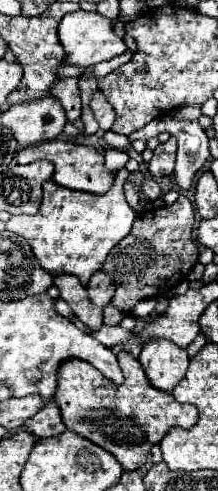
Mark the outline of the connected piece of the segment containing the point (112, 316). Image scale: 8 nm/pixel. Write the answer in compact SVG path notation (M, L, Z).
M109 303L107 307L103 307L103 311L105 311L103 321L105 321L107 325L119 325L119 321L125 317L125 313L123 313L123 311L119 311L117 307L113 307L111 303Z

